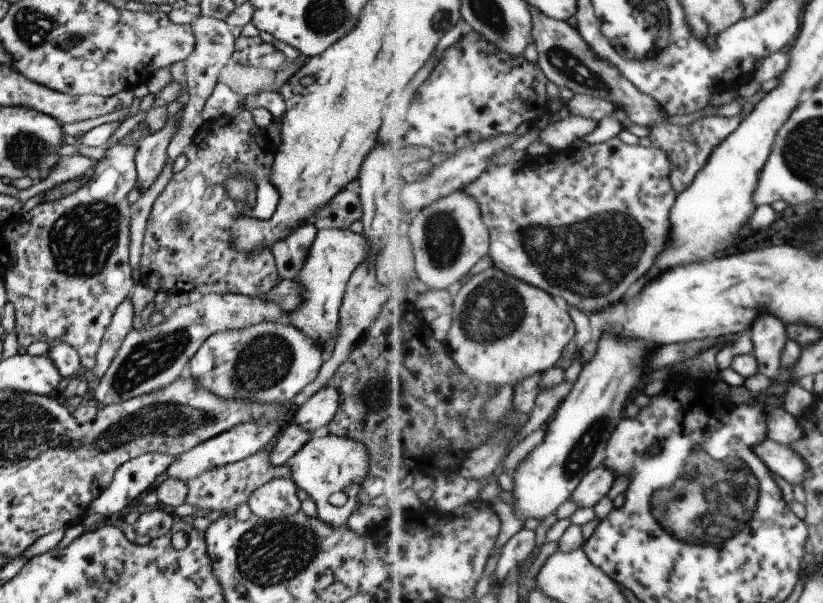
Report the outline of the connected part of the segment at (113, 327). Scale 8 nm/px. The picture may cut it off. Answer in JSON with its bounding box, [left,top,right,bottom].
[91,297,133,379]

